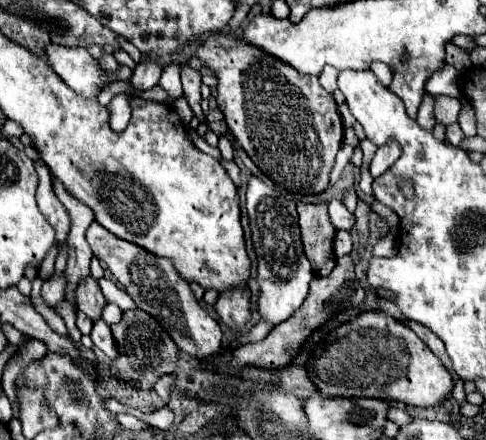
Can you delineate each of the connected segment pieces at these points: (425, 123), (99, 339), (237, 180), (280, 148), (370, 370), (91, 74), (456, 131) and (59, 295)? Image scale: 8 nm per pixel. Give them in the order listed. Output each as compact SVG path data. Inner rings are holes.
M425 94L421 106L419 106L419 114L417 114L417 122L419 126L423 126L423 130L431 132L433 126L435 126L435 116L433 116L433 96L431 94Z
M99 320L99 322L95 322L93 324L93 330L91 330L91 340L93 340L93 344L95 344L95 348L99 348L99 350L103 350L111 360L115 360L117 358L117 346L115 346L115 342L113 342L113 334L111 334L111 328L103 322L103 320Z
M220 160L219 163L226 170L232 181L238 187L241 184L241 171L234 161Z
M213 34L205 40L197 48L197 56L219 78L217 104L225 114L227 126L257 168L263 170L263 174L267 174L275 184L293 194L321 194L329 186L329 172L343 142L343 124L333 96L319 84L317 76L303 76L263 50L223 34Z
M385 310L359 312L349 322L333 328L321 356L309 358L307 374L323 398L379 398L425 408L445 400L453 388L451 374L441 360L409 326Z
M47 46L47 56L59 78L83 98L95 98L105 84L129 80L133 74L133 70L123 64L119 64L119 74L115 74L115 78L111 78L111 74L103 74L95 58L85 48Z
M457 122L447 126L447 142L449 142L449 144L453 144L453 146L459 146L463 138L465 138L465 134L463 134L463 130L461 130L461 126L459 126Z
M51 276L49 280L43 282L41 296L49 306L57 306L63 302L63 296L65 296L63 288L65 288L65 278L63 276Z

